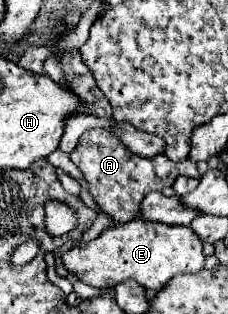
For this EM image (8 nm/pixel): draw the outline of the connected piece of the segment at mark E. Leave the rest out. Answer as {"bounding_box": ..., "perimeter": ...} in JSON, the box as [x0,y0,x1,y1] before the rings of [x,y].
{"bounding_box":[63,218,205,290],"perimeter":[[[137,218],[137,220],[125,222],[125,224],[111,226],[111,228],[103,230],[95,240],[83,242],[83,244],[75,246],[73,250],[65,252],[63,264],[65,264],[67,272],[75,274],[83,284],[89,284],[89,286],[95,286],[95,288],[113,290],[119,282],[131,278],[131,280],[137,280],[139,284],[143,284],[145,288],[161,290],[175,274],[199,272],[205,264],[205,256],[203,256],[203,244],[201,244],[199,236],[189,226],[167,226],[167,224]]]}

